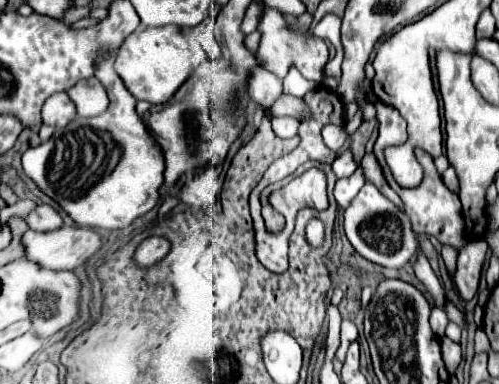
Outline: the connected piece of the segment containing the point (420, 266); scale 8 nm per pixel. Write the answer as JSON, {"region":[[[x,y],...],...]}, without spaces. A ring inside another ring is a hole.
{"region":[[[418,249],[416,261],[414,261],[414,275],[416,275],[416,279],[418,279],[420,283],[424,283],[426,291],[428,291],[428,293],[432,295],[432,299],[434,299],[434,305],[440,307],[440,309],[444,309],[444,307],[446,307],[444,289],[442,289],[442,285],[440,285],[440,281],[438,281],[438,277],[436,277],[436,273],[432,271],[432,267],[430,267],[430,263],[428,263],[428,259],[426,259],[426,255],[424,255],[422,249]]]}

